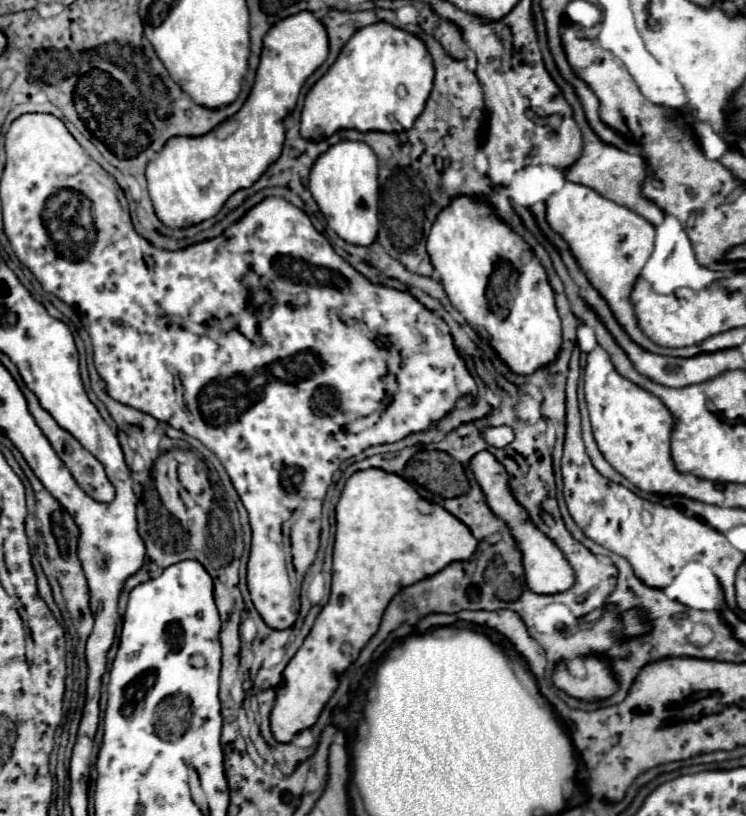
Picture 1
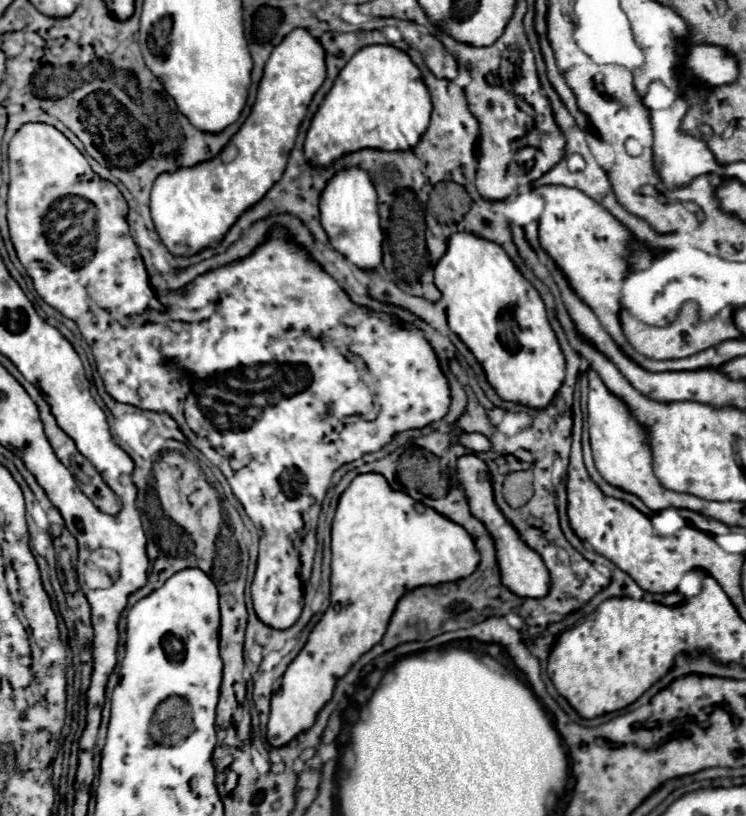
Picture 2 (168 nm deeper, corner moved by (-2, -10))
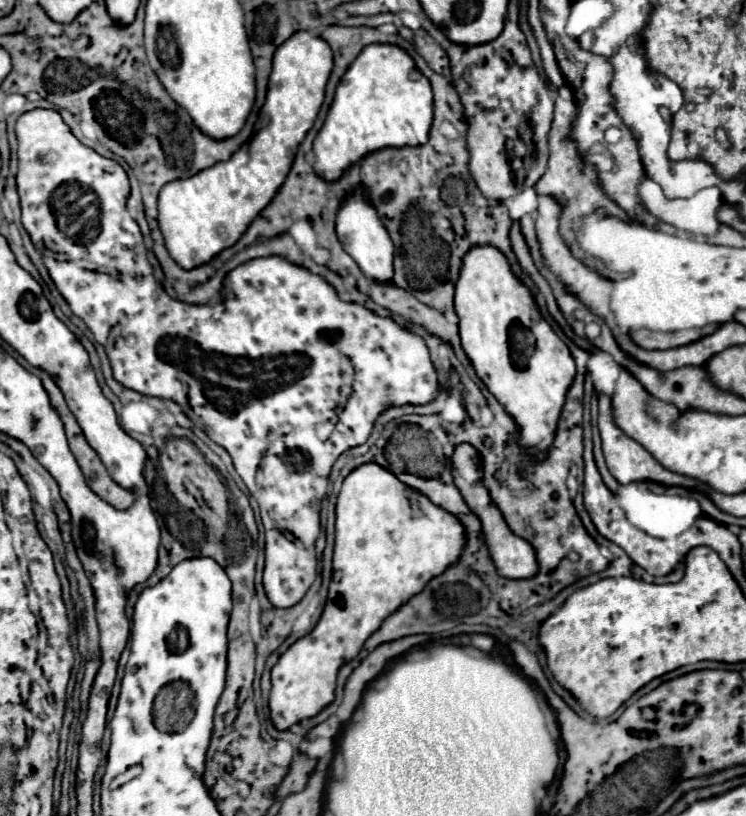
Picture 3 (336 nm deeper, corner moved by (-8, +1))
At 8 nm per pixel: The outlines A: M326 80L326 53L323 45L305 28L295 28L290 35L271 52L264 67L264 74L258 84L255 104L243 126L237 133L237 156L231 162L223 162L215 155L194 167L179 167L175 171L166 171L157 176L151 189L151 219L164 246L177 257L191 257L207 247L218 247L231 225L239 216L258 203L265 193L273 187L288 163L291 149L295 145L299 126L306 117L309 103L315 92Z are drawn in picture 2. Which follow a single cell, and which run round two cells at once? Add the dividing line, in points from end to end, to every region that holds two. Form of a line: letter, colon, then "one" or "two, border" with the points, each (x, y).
A: one

